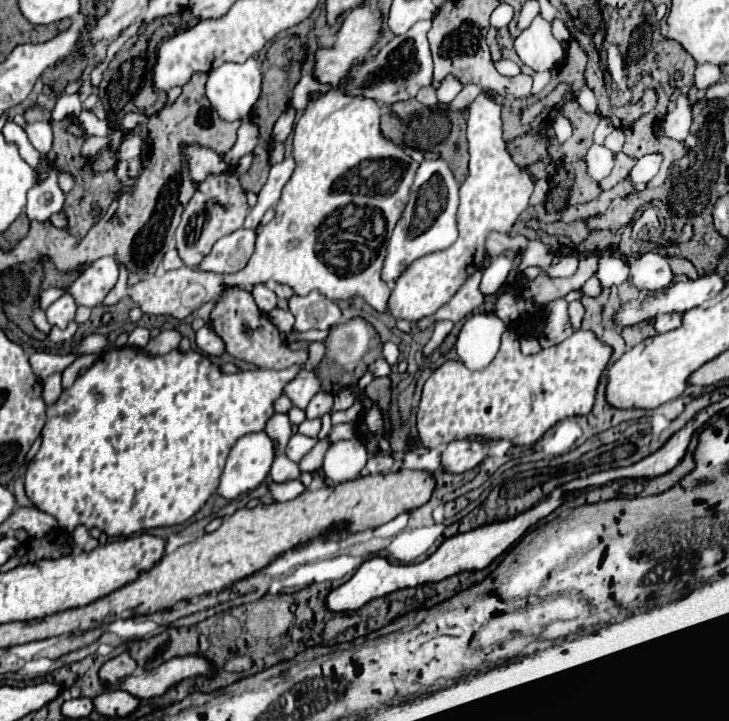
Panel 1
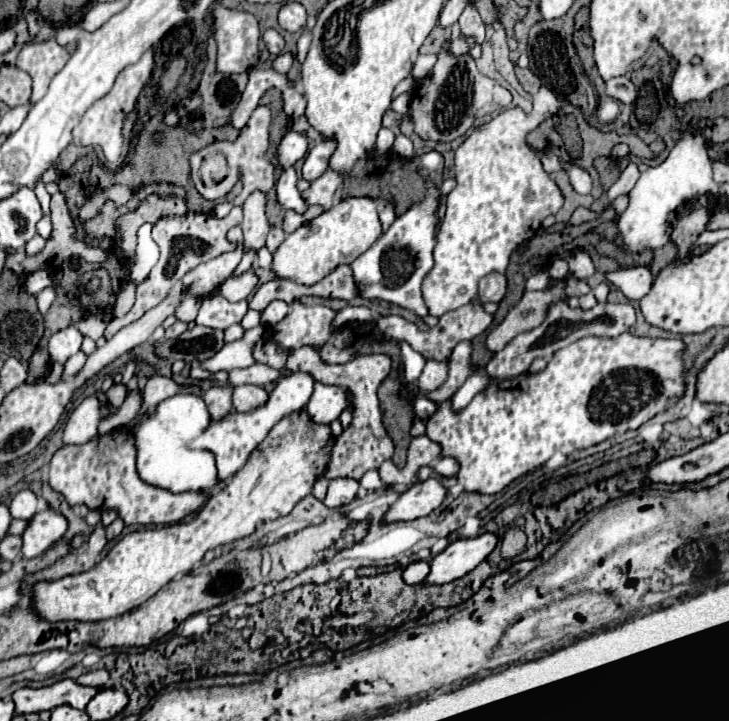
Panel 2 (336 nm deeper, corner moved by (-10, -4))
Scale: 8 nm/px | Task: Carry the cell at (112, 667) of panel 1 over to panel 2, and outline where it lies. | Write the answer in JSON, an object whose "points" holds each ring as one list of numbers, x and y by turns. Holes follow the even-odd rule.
{"points":[[94,670,94,672,86,672,86,674,78,676,76,682,82,684,82,686,100,688,100,686,108,686,110,684,110,674,108,674,108,670]]}

